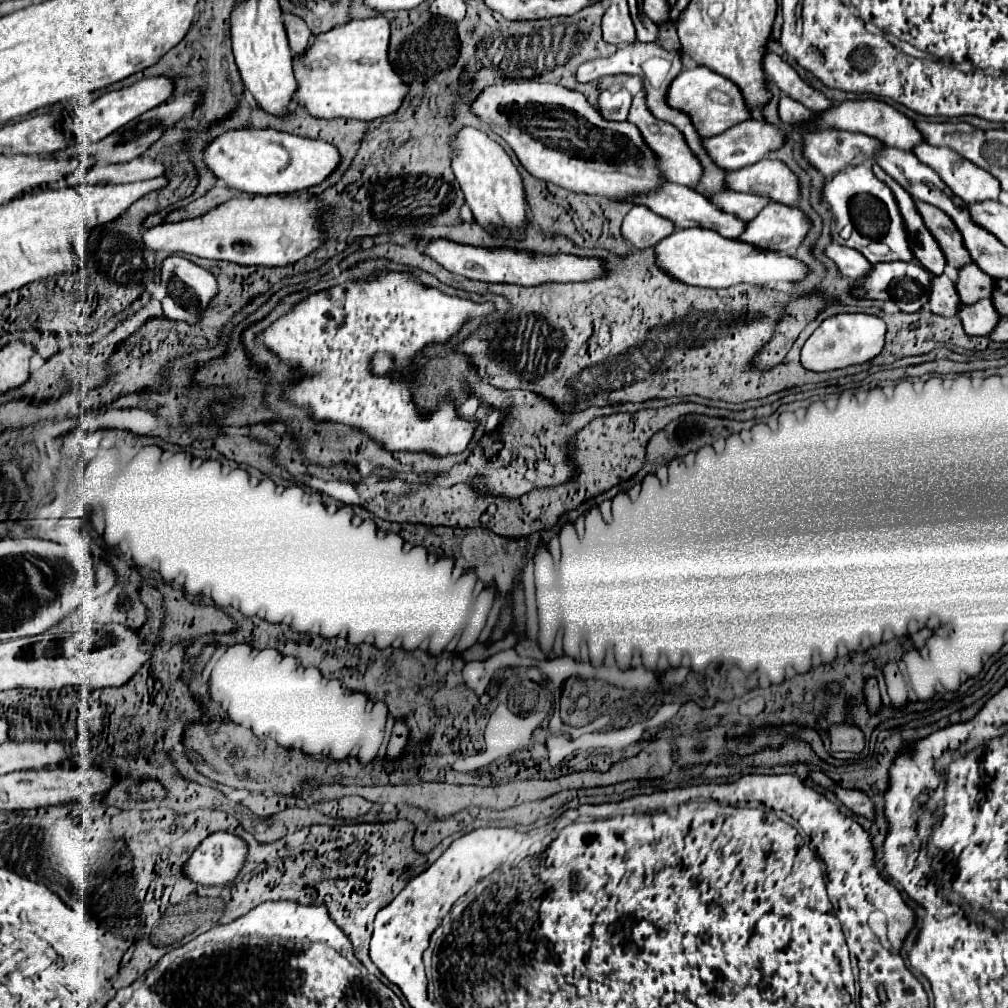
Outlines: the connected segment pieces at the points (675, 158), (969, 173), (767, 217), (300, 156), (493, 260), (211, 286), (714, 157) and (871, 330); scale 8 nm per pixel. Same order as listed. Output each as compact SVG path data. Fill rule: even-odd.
M639 91L633 99L633 105L631 105L631 111L629 111L629 117L627 117L629 123L637 125L643 141L647 143L647 147L655 153L657 157L657 163L659 163L659 173L665 181L671 181L671 183L679 183L679 185L695 185L701 177L701 169L699 169L699 163L697 159L693 157L693 153L689 153L689 147L685 145L685 139L681 139L681 133L669 125L669 123L663 123L663 121L657 121L649 109L645 109L645 95L643 91Z
M927 143L915 145L913 155L923 163L929 165L943 183L965 203L983 201L983 199L997 199L1001 187L989 173L977 169L961 155L953 153L949 147L933 147Z
M769 203L755 219L751 219L737 237L759 249L789 253L799 247L809 229L807 217L797 207Z
M239 129L227 131L215 139L207 151L205 161L219 181L229 189L251 195L281 195L303 191L323 183L341 163L337 147L327 141L303 139L275 129Z
M445 239L431 241L425 247L425 253L441 263L447 271L463 275L475 281L491 281L491 283L517 283L517 285L539 285L541 281L587 281L601 277L605 273L603 261L599 259L583 259L575 255L529 255L515 253L507 249L481 249L473 245L459 245Z
M177 255L165 259L163 269L161 269L161 281L167 287L167 295L161 301L165 317L171 319L171 321L183 321L187 325L197 325L199 323L197 317L201 317L207 311L211 299L219 291L215 277L207 269L201 269L195 263L187 261L187 259L181 259Z
M747 119L741 125L735 125L735 129L729 129L729 133L721 133L717 137L709 137L703 141L703 147L707 151L707 155L711 157L711 161L719 167L719 169L741 169L745 165L753 165L759 159L763 159L769 151L779 149L783 143L783 133L769 125L767 121L757 121L757 119Z
M841 313L825 319L801 349L801 365L809 371L833 371L877 357L885 347L885 321L865 313Z

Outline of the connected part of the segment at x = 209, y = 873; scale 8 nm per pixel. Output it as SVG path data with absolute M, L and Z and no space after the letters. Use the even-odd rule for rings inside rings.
M215 833L205 839L185 865L191 881L201 885L223 885L233 881L245 861L247 845L241 837Z

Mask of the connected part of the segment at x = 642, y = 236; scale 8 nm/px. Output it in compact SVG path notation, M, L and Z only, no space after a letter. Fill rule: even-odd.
M635 205L621 225L621 237L637 249L647 249L651 245L657 245L661 239L665 239L669 233L673 233L673 225L665 221L663 217L657 217L655 213L649 213L649 209L643 209L641 205Z

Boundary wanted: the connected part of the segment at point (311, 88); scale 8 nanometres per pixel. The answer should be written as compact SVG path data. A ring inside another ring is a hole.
M383 15L349 21L329 33L317 35L311 49L301 59L295 59L299 91L293 95L293 105L305 107L313 117L321 119L345 117L375 121L379 117L393 115L401 107L409 87L401 81L387 59L389 37L391 27Z

